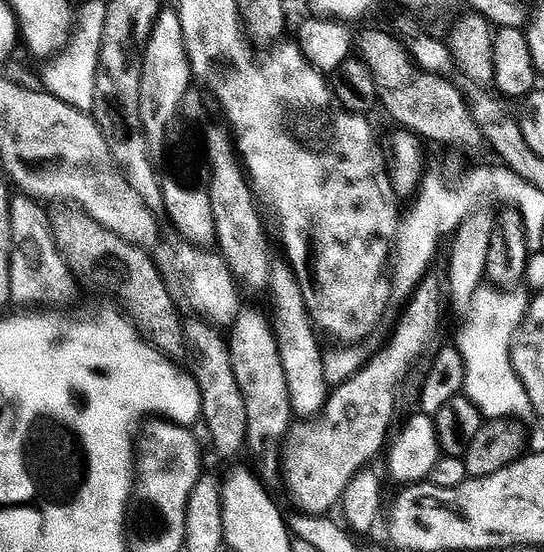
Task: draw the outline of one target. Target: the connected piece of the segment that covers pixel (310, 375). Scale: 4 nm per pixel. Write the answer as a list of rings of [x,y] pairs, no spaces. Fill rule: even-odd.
[[[286,263],[276,264],[271,270],[272,292],[275,293],[279,325],[277,324],[277,340],[281,363],[285,367],[285,383],[289,387],[291,396],[291,411],[296,418],[310,419],[323,409],[329,396],[326,367],[324,365],[324,350],[319,350],[319,341],[315,338],[316,326],[311,314],[307,311],[307,304],[303,292],[296,281],[294,272]]]

